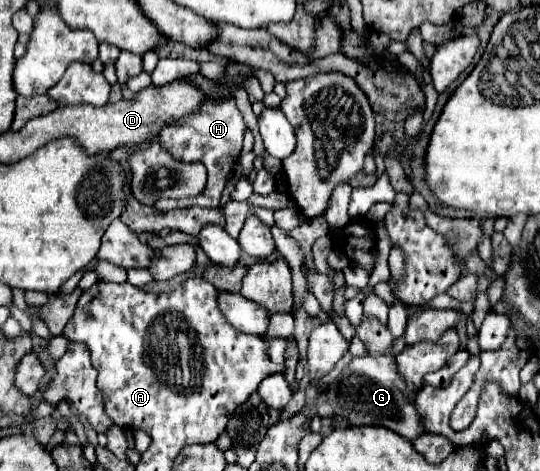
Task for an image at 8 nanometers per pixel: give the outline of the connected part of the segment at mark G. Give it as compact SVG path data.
M391 356L353 358L341 376L327 388L327 402L335 416L345 418L353 426L385 426L407 440L415 440L425 434L421 416L415 410L415 392L407 390L405 380L397 372L397 362Z

